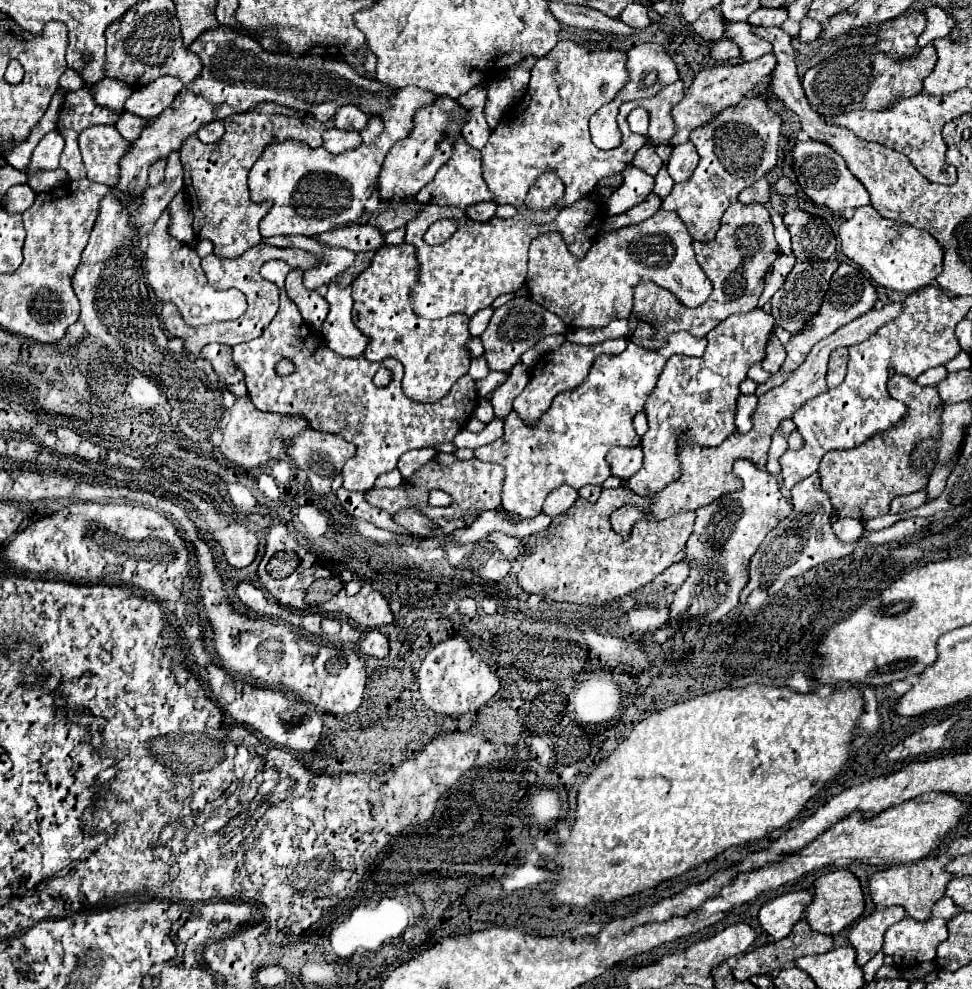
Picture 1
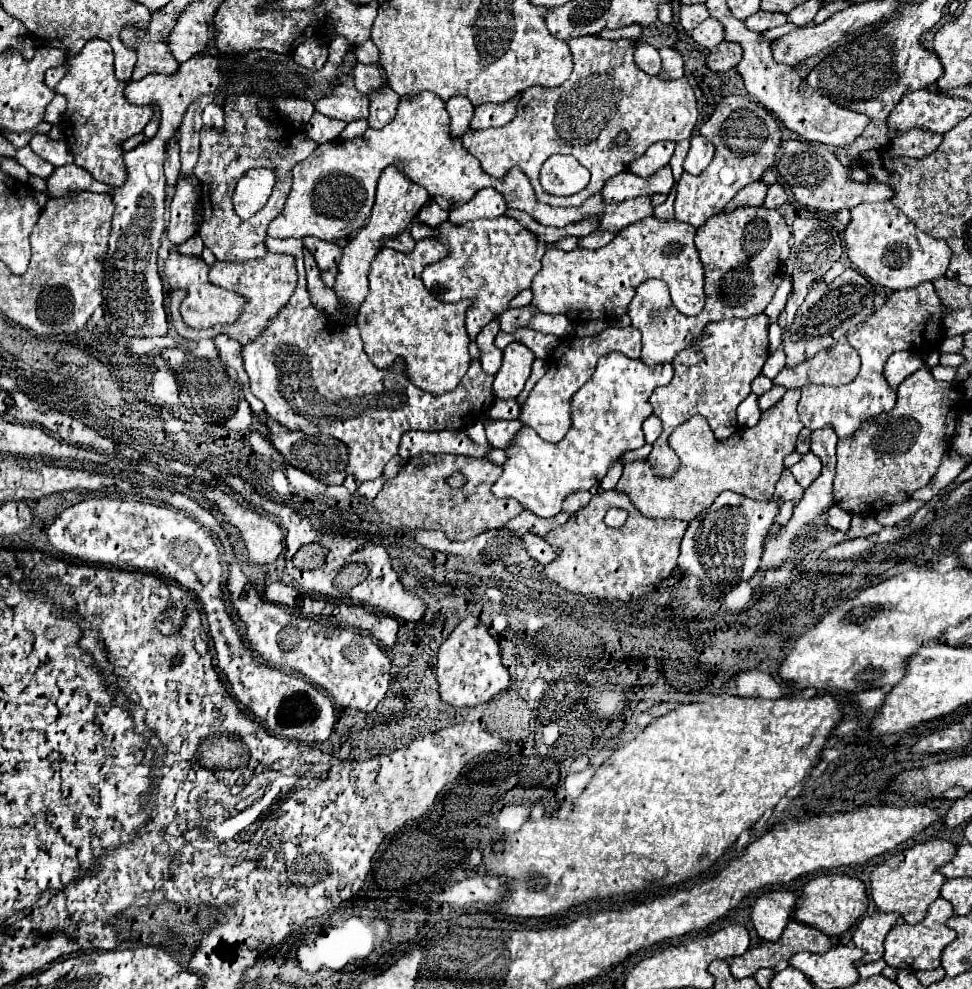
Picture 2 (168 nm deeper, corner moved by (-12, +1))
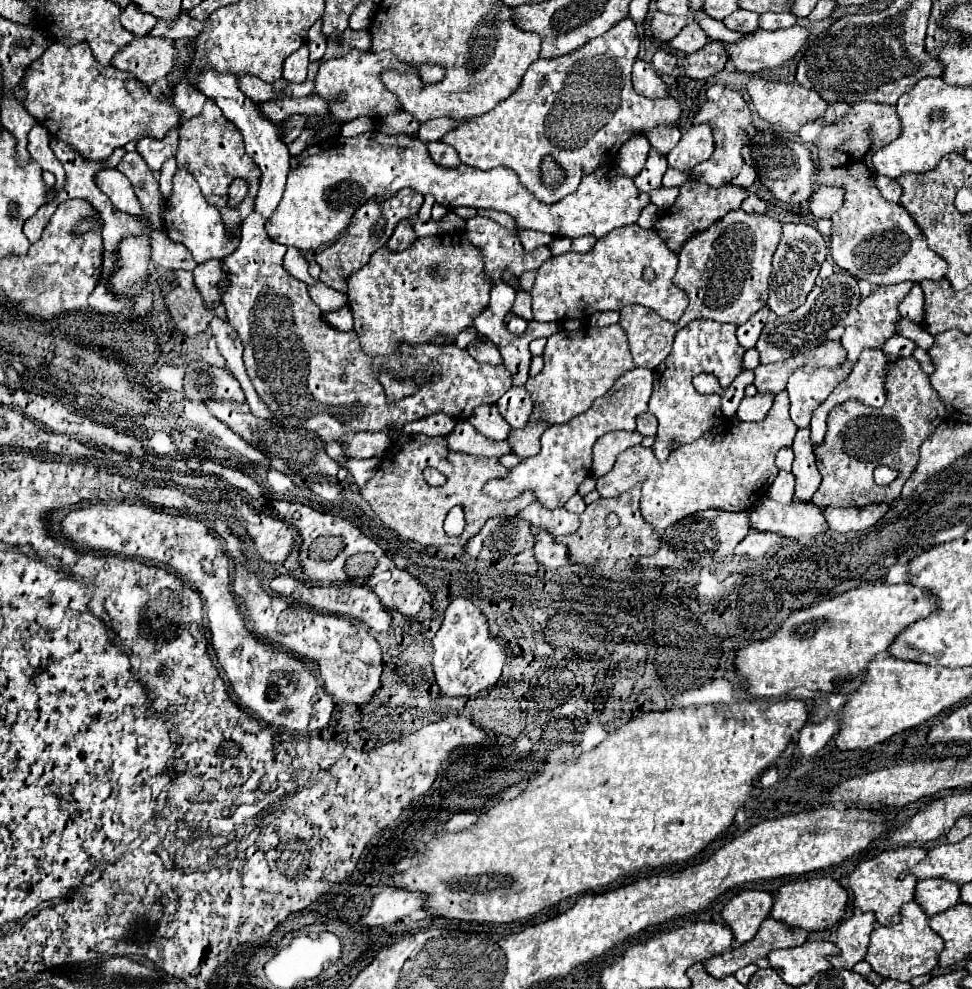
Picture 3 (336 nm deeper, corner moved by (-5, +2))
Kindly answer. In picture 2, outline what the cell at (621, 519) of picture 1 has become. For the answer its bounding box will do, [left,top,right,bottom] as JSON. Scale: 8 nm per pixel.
[614,389,802,523]

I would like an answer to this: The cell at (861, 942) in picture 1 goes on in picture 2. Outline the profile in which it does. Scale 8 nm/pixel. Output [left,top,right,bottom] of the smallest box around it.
[852,913,900,965]

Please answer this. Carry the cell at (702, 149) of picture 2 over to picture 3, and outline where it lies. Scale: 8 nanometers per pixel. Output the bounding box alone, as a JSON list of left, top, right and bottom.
[667,124,713,170]

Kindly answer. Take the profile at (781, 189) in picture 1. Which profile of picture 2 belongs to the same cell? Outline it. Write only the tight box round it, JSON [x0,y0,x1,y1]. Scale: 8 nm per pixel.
[762,183,788,209]

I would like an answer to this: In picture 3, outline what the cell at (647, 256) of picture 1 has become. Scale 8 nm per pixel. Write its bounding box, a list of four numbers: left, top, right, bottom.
[531,224,689,322]

